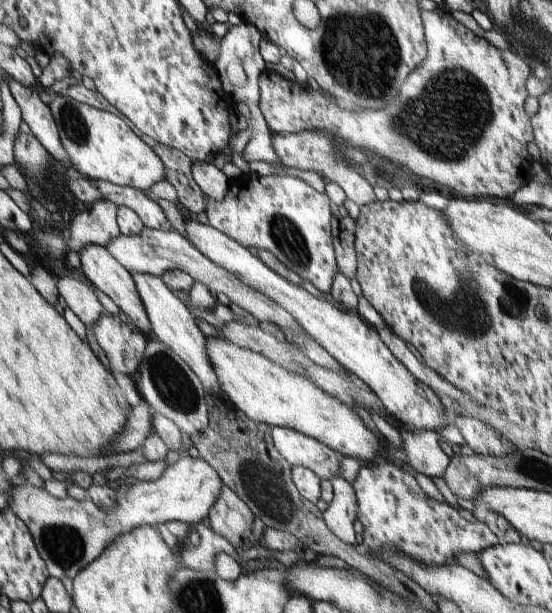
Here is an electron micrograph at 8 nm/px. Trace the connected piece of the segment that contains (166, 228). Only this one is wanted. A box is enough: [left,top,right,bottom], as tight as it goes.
[93,182,175,232]

